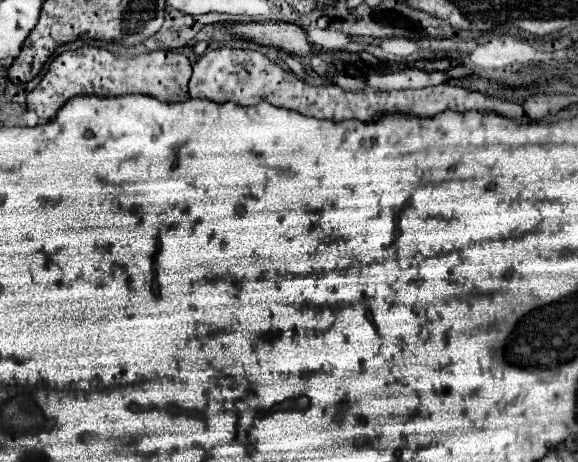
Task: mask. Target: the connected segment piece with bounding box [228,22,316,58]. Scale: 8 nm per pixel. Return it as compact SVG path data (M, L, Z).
M250 22L250 24L232 24L228 26L234 34L246 36L246 40L266 44L266 46L276 46L282 48L290 54L296 56L306 56L312 58L316 52L306 40L306 34L302 28L286 22Z

